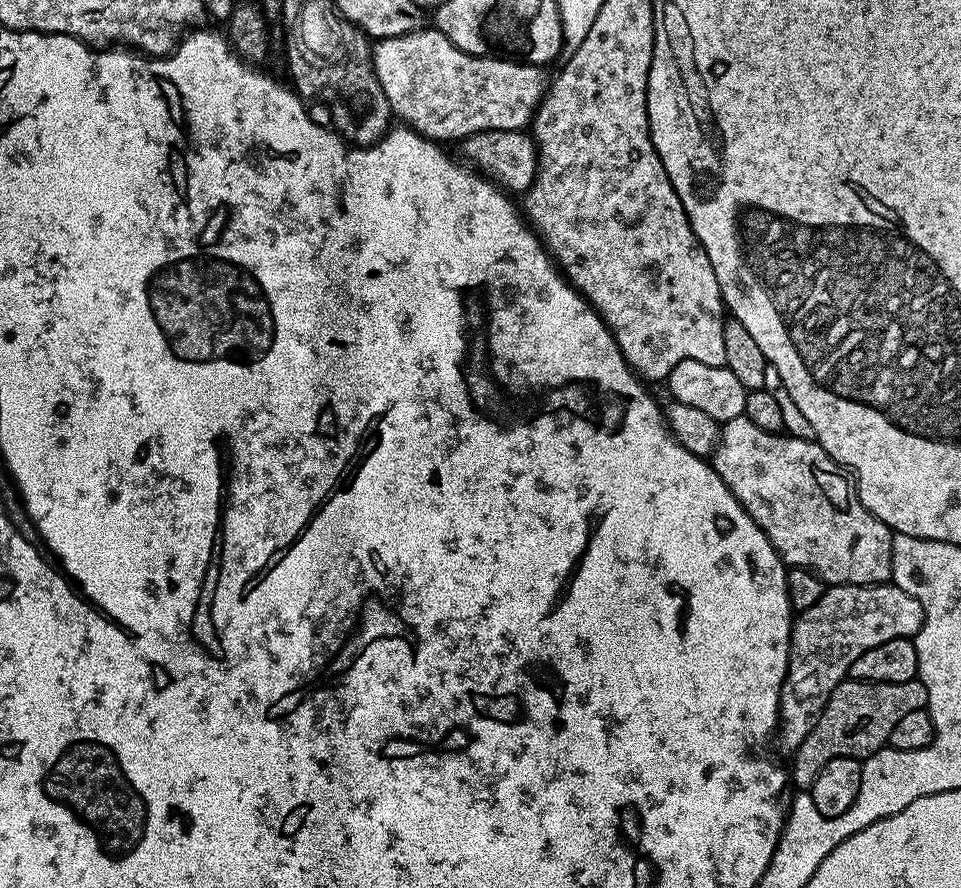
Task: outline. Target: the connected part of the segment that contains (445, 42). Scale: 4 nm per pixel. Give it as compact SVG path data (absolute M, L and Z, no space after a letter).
M425 26L416 32L404 33L400 37L377 39L372 49L372 69L376 71L376 77L382 86L382 90L386 90L386 98L392 107L392 115L397 121L403 122L407 127L425 136L428 140L437 142L456 140L458 142L474 132L485 132L486 130L514 130L519 132L527 129L533 116L536 114L536 109L540 106L540 101L544 99L545 91L550 83L550 76L544 73L545 69L543 67L529 62L515 64L512 60L499 60L499 58L501 57L496 54L472 55L466 53L459 49L445 34L440 33L436 27Z

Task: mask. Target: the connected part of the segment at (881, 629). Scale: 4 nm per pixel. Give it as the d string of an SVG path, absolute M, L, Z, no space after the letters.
M834 584L825 587L822 598L810 606L810 610L799 613L792 622L790 638L790 658L788 673L780 691L780 718L778 721L778 740L785 754L791 754L802 746L806 734L814 730L818 718L824 713L830 694L843 680L849 679L850 666L861 654L866 654L874 646L882 646L882 642L890 642L894 638L915 637L924 624L922 606L906 590L897 588L895 584Z

